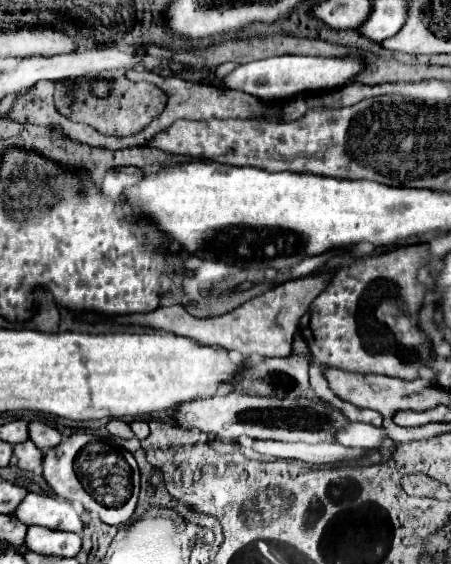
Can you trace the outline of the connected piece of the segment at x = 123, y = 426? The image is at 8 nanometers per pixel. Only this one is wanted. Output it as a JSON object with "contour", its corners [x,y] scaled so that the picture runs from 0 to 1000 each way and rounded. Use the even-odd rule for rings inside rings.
{"contour":[[[244,745],[244,748],[235,752],[235,762],[239,762],[244,770],[266,773],[266,777],[279,777],[279,780],[297,773],[297,766],[288,762],[288,752],[284,752],[279,745]]]}

